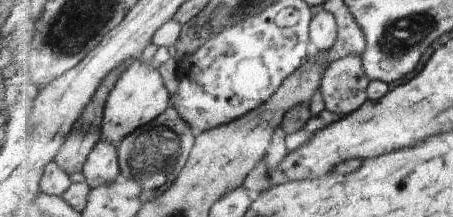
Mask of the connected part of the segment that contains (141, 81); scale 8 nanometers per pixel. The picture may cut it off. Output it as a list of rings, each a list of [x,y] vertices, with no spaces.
[[[137,58],[120,76],[107,99],[102,120],[101,141],[106,140],[106,143],[113,143],[118,148],[133,131],[139,131],[141,127],[152,123],[170,106],[169,90],[157,65]]]

